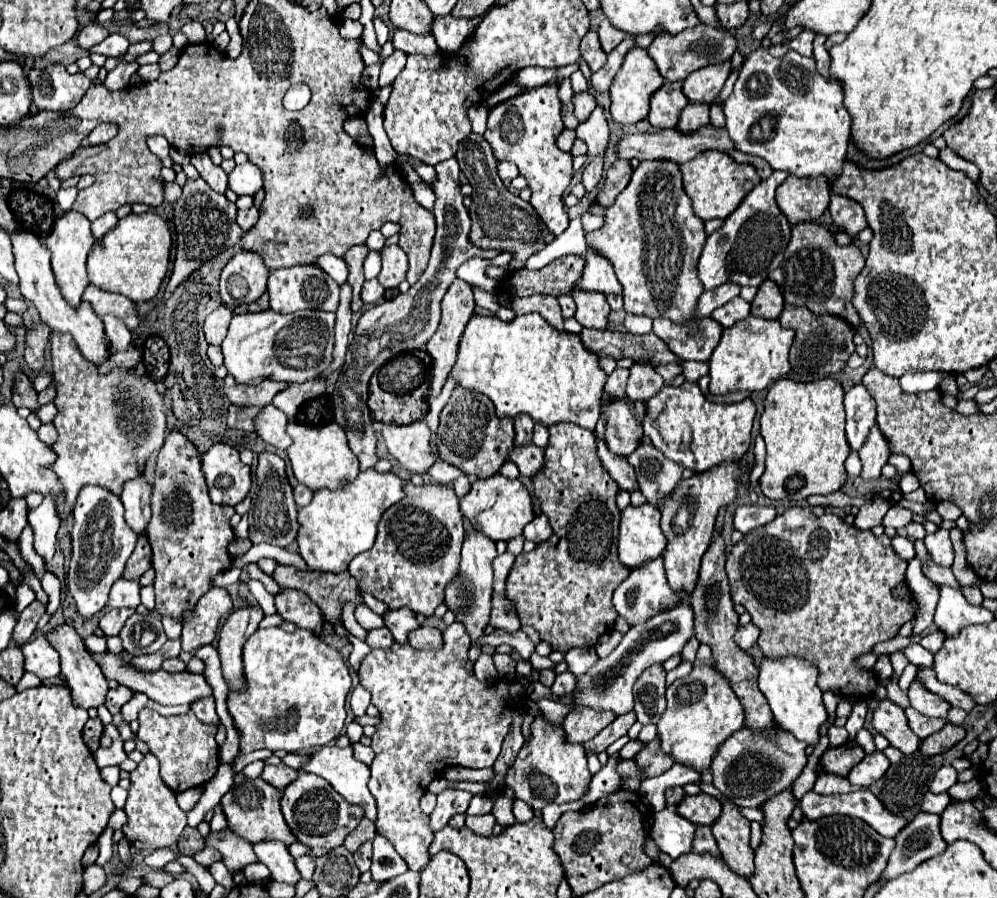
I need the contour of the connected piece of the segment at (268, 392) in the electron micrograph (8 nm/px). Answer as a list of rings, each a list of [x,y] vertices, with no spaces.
[[[232,375],[224,377],[224,393],[232,405],[260,405],[266,407],[272,403],[274,395],[288,385],[276,381],[262,381],[260,385],[236,385]]]

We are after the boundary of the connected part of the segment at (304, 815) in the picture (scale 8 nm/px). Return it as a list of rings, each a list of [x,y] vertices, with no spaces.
[[[300,773],[298,779],[284,789],[282,815],[294,837],[310,849],[310,855],[322,857],[344,843],[344,839],[356,829],[356,825],[364,817],[364,809],[360,809],[360,805],[344,801],[322,777]]]

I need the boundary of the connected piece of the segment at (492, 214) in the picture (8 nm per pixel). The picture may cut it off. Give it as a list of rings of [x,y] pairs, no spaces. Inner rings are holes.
[[[470,133],[456,153],[456,161],[472,185],[472,205],[470,205],[470,243],[478,249],[498,249],[498,251],[512,251],[514,259],[510,263],[510,269],[522,269],[530,253],[542,249],[546,243],[540,239],[548,235],[544,225],[540,225],[540,219],[536,217],[536,211],[530,203],[522,201],[518,195],[510,193],[508,187],[502,183],[502,179],[496,173],[496,157],[492,153],[492,147],[486,143],[482,135]]]

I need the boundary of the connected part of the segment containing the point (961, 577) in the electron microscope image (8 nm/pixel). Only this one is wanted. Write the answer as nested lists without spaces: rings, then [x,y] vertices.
[[[958,527],[950,530],[950,539],[954,549],[954,563],[951,567],[954,576],[961,586],[978,586],[979,577],[972,571],[966,561],[966,551],[963,544],[963,532]]]

